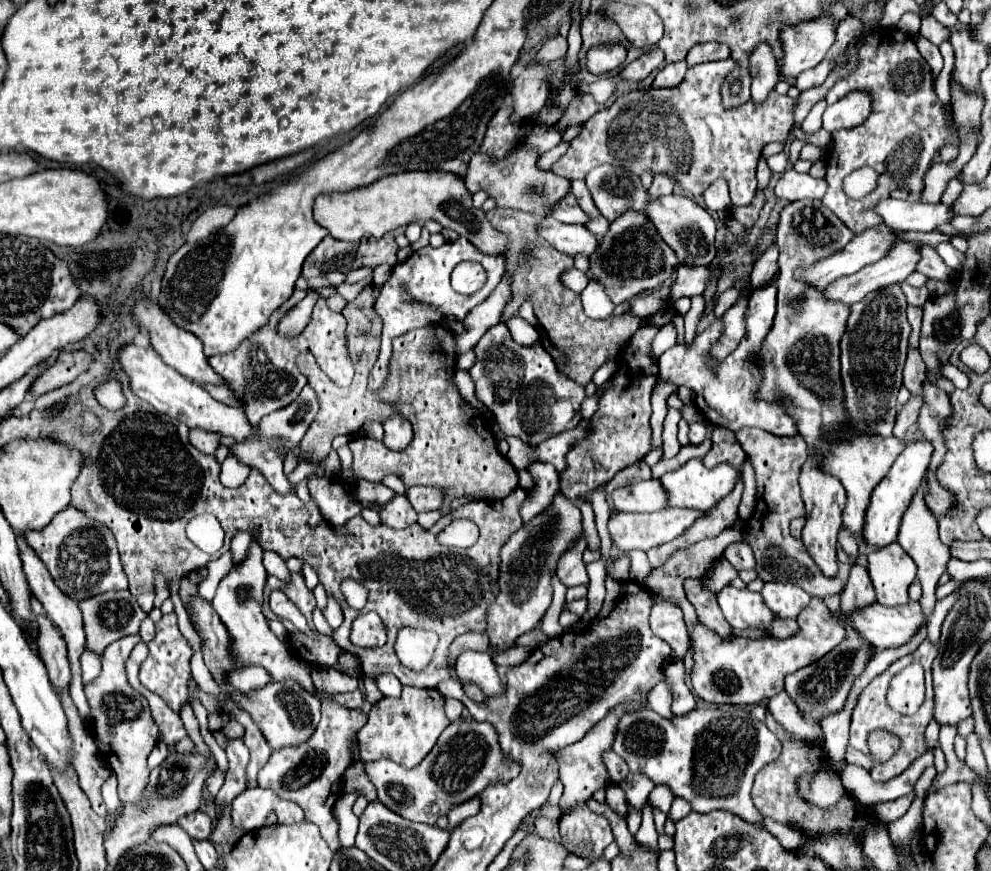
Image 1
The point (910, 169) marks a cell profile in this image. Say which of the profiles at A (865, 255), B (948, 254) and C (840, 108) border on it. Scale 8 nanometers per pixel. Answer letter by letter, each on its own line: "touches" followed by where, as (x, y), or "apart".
A: touches (868, 228)
B: apart
C: touches (869, 113)

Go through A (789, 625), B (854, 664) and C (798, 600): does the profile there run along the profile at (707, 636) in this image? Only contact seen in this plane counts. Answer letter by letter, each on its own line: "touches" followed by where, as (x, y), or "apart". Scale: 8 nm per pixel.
A: touches (790, 636)
B: touches (816, 660)
C: touches (805, 607)

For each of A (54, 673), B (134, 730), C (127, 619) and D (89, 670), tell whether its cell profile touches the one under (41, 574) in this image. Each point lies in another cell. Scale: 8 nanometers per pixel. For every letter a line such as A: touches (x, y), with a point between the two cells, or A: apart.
A: touches (65, 644)
B: touches (87, 704)
C: touches (83, 624)
D: touches (81, 667)

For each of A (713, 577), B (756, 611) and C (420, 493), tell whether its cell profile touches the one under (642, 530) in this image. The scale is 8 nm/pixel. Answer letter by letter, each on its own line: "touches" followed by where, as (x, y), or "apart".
A: apart
B: apart
C: apart

